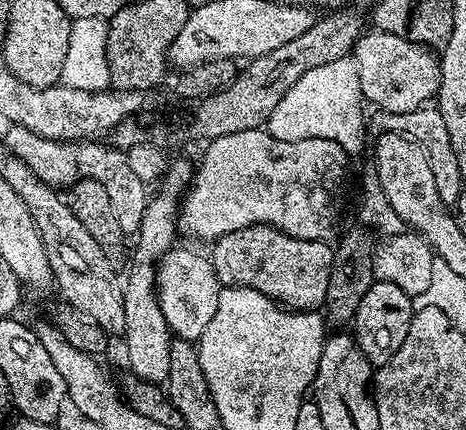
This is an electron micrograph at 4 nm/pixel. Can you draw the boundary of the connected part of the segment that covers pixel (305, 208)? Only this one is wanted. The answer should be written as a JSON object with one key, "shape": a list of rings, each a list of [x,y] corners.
{"shape":[[[256,128],[222,135],[205,145],[204,156],[189,188],[182,212],[178,218],[178,197],[182,189],[190,182],[190,166],[182,162],[171,169],[157,187],[158,195],[151,197],[146,204],[144,220],[136,228],[138,234],[138,251],[134,254],[135,266],[130,270],[130,279],[125,279],[122,295],[124,296],[124,318],[126,329],[126,362],[129,373],[149,382],[165,383],[170,367],[170,343],[172,335],[164,320],[164,312],[158,303],[156,289],[155,263],[167,250],[175,245],[174,225],[177,224],[186,236],[196,236],[200,240],[214,242],[228,232],[240,228],[264,225],[276,227],[297,239],[329,241],[338,218],[338,196],[342,190],[344,176],[350,156],[334,140],[320,137],[308,137],[300,141],[277,140],[267,129]]]}

